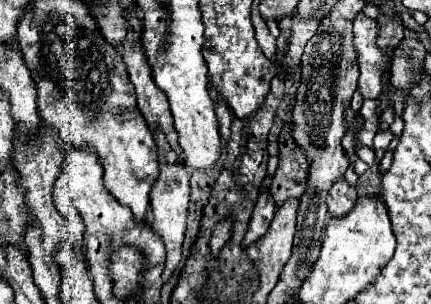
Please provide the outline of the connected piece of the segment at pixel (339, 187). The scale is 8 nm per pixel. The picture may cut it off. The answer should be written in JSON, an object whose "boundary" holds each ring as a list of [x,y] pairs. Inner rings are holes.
{"boundary":[[[340,179],[332,185],[332,189],[328,193],[328,199],[326,199],[328,213],[332,217],[342,217],[344,213],[348,213],[354,207],[356,199],[358,199],[356,187],[350,187],[346,179]]]}

